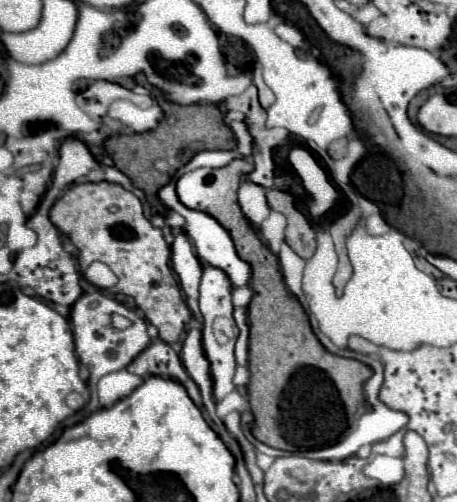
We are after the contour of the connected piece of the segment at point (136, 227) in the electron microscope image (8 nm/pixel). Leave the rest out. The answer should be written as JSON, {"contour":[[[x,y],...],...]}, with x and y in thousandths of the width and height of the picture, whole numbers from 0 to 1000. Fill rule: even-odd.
{"contour":[[[223,361],[223,365],[171,365],[140,380],[140,388],[118,404],[109,416],[114,444],[166,488],[171,496],[171,528],[175,540],[188,540],[188,532],[206,520],[232,524],[258,552],[258,564],[241,576],[245,588],[271,584],[280,592],[298,596],[298,608],[315,620],[315,631],[346,655],[346,671],[363,683],[394,679],[394,667],[403,663],[420,624],[411,608],[398,596],[394,568],[385,560],[385,548],[372,536],[372,492],[354,472],[354,460],[337,452],[311,424],[311,404],[298,388],[267,376],[263,369]]]}

